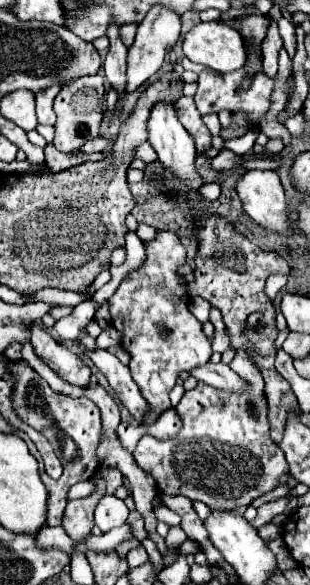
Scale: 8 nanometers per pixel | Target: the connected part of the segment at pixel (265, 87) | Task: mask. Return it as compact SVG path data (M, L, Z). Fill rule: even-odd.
M205 70L199 74L199 88L197 88L197 94L195 94L195 104L197 104L197 110L201 114L211 114L211 112L221 112L221 110L229 110L229 112L237 112L237 110L243 110L251 124L255 126L263 116L265 112L269 110L269 104L271 104L271 90L273 90L273 78L267 78L263 72L259 72L253 80L251 80L251 86L249 90L241 90L241 80L245 80L247 76L243 74L243 70L239 72L231 72L231 74L215 74L211 70Z

